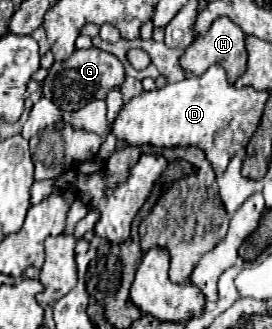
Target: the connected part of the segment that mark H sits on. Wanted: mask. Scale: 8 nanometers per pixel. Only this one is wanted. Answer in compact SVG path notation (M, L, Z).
M219 17L213 21L213 25L199 37L195 37L195 41L185 49L185 53L179 59L183 71L193 73L193 75L201 75L205 73L205 69L209 69L209 65L221 65L227 71L227 79L229 83L235 83L237 77L245 71L247 65L247 49L245 49L245 33L227 17Z

